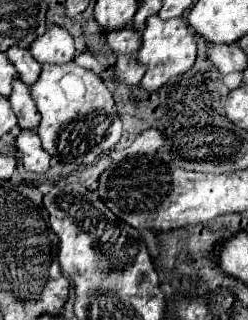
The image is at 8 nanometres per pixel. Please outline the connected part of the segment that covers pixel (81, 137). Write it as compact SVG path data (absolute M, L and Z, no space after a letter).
M75 61L65 65L41 65L41 75L29 89L37 111L41 113L37 133L43 149L53 159L89 165L97 155L109 151L119 141L121 119L113 95L93 71L79 67Z

